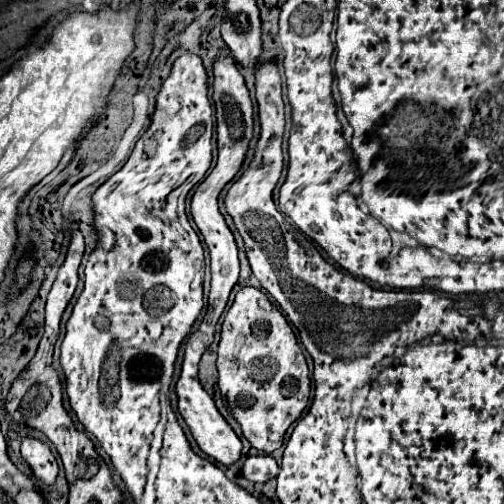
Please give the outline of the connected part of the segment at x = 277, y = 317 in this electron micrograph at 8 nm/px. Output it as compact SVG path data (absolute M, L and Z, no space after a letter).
M244 287L236 293L230 311L224 317L218 343L218 387L226 395L234 419L242 427L242 435L262 453L272 453L282 447L284 433L302 415L310 397L310 377L304 353L298 347L296 335L280 309L270 303L270 297L254 287Z

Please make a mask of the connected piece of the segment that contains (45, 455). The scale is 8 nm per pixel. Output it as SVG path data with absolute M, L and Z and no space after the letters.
M24 437L22 439L22 457L44 485L54 483L54 479L58 475L58 465L46 443L42 443L40 439L34 439L34 437Z

